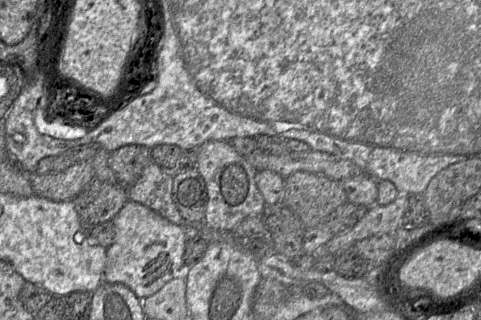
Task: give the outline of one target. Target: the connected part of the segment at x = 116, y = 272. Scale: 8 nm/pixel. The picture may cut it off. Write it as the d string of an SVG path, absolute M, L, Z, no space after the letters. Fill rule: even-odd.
M131 200L124 204L112 222L114 238L106 249L103 282L123 284L143 300L184 272L186 235L182 226L169 222L147 206Z

